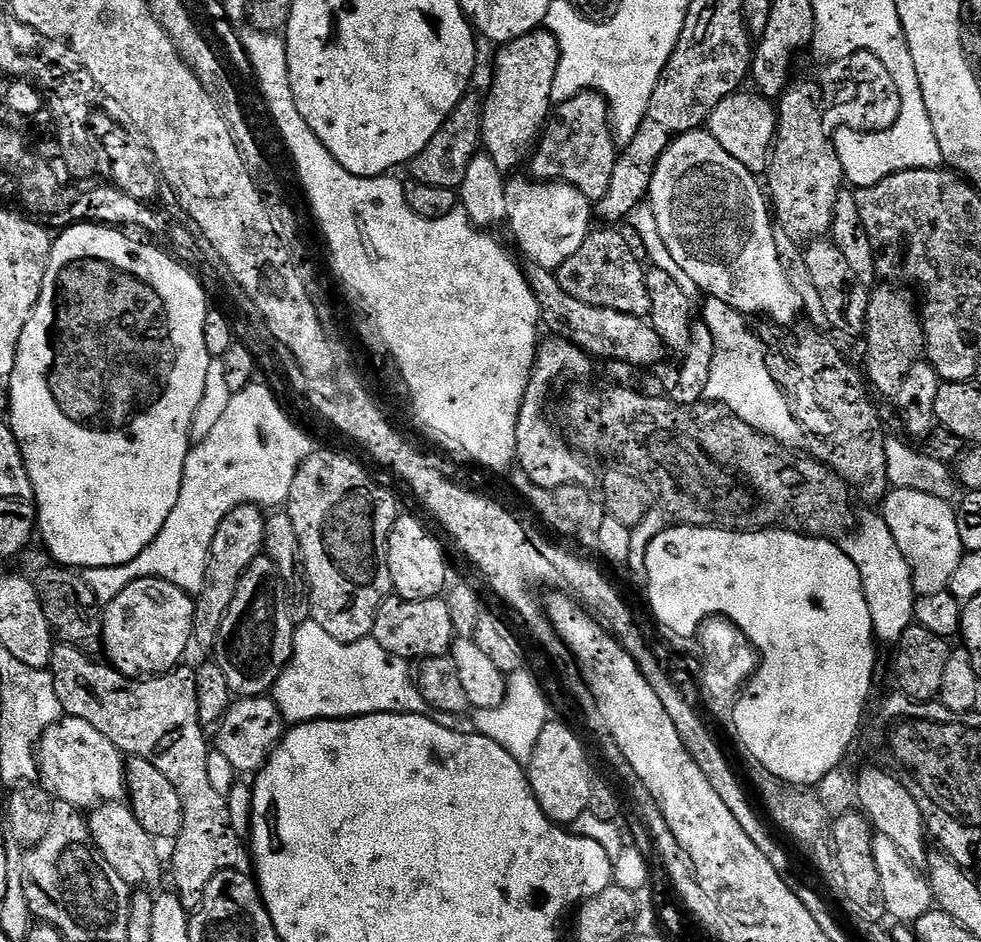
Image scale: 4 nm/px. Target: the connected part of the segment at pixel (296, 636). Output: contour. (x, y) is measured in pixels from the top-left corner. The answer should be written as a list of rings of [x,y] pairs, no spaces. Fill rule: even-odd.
[[[311,618],[305,624],[297,623],[292,634],[292,656],[276,680],[274,699],[281,713],[310,710],[323,704],[323,713],[348,714],[358,700],[378,700],[382,710],[403,710],[423,713],[429,707],[428,699],[420,693],[419,683],[408,673],[399,656],[391,656],[374,638],[342,640],[331,636],[322,625]]]

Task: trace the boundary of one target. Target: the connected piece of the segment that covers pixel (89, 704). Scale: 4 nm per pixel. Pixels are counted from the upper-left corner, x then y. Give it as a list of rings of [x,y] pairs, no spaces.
[[[60,642],[52,649],[50,671],[54,678],[56,697],[60,699],[60,707],[67,715],[78,716],[86,722],[93,724],[98,730],[102,730],[102,734],[115,737],[125,749],[127,749],[126,747],[130,748],[131,753],[138,756],[144,756],[148,760],[153,760],[158,766],[158,770],[162,770],[162,774],[166,774],[166,778],[170,778],[174,790],[178,790],[178,794],[182,798],[182,826],[180,832],[174,837],[173,844],[176,845],[172,848],[172,880],[176,883],[176,885],[174,885],[174,891],[176,895],[179,896],[185,908],[189,910],[195,909],[213,873],[227,861],[224,859],[235,850],[236,832],[232,829],[232,812],[228,809],[229,801],[222,794],[218,794],[218,790],[214,790],[214,785],[210,782],[210,777],[206,771],[206,758],[210,751],[210,743],[208,744],[207,738],[204,737],[204,732],[206,732],[205,725],[200,722],[200,703],[196,701],[196,678],[193,669],[191,667],[188,669],[184,668],[185,666],[176,666],[171,670],[165,670],[159,674],[148,674],[143,678],[133,678],[131,675],[121,672],[120,669],[112,667],[111,663],[103,662],[104,664],[99,664],[94,657],[87,656],[80,648],[83,647],[77,646],[72,642]]]

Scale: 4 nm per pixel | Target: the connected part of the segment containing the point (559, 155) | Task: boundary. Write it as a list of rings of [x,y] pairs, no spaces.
[[[584,90],[579,94],[573,95],[567,102],[557,103],[554,108],[554,115],[544,125],[538,137],[538,148],[539,144],[540,156],[550,167],[561,168],[566,174],[565,179],[569,183],[576,185],[585,196],[593,201],[599,202],[603,198],[616,165],[618,145],[612,134],[608,101],[599,92]]]

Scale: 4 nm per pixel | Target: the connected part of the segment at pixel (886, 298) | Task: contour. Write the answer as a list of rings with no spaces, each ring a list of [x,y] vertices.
[[[886,284],[873,287],[868,297],[864,330],[867,350],[864,354],[865,377],[873,389],[876,387],[888,398],[894,398],[901,389],[910,366],[917,363],[918,354],[923,353],[926,344],[917,299],[915,302],[913,294],[902,288],[889,288]]]

